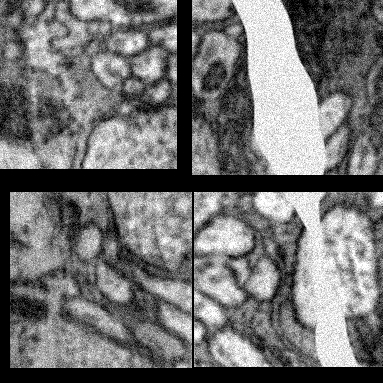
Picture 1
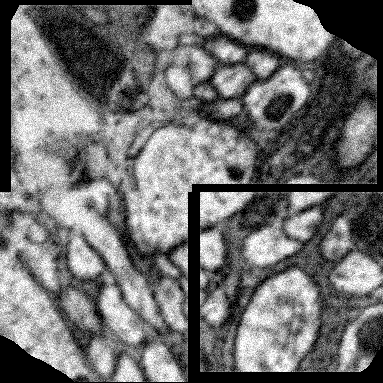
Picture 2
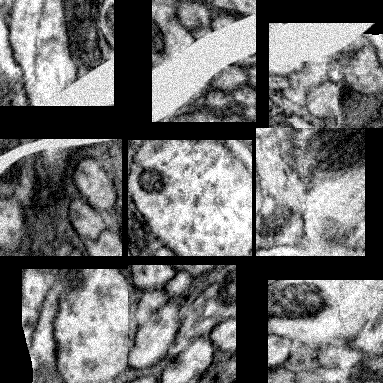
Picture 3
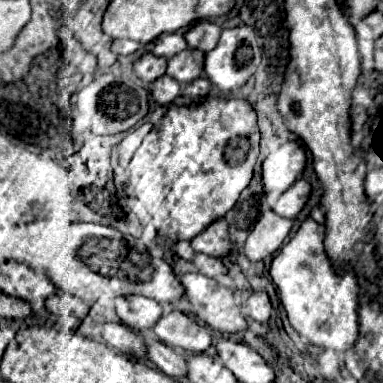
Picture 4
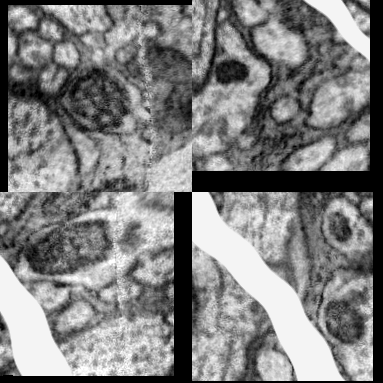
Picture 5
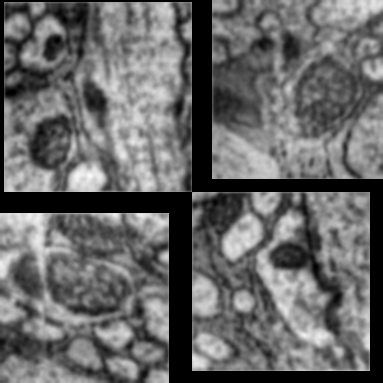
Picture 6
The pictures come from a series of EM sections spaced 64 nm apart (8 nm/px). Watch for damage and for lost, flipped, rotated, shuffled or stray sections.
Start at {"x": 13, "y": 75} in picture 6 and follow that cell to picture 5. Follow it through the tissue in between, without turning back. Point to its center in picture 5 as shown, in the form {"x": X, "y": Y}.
{"x": 16, "y": 76}

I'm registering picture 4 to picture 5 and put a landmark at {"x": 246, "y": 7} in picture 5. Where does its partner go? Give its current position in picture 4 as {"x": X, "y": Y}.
{"x": 288, "y": 203}

